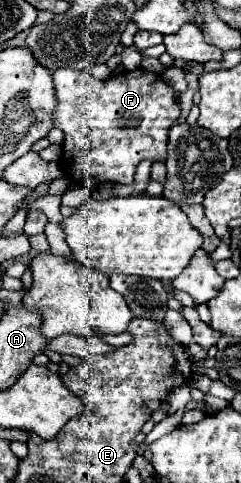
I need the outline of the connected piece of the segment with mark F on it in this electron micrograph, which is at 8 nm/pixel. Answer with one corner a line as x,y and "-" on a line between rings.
61,68
53,72
57,106
53,110
53,126
63,130
63,156
59,160
61,170
69,176
87,176
95,182
119,182
131,184
135,168
141,160
165,162
167,158
167,134
171,124
181,114
177,92
163,80
163,76
137,68
133,72
113,74
109,80
95,80
87,70

